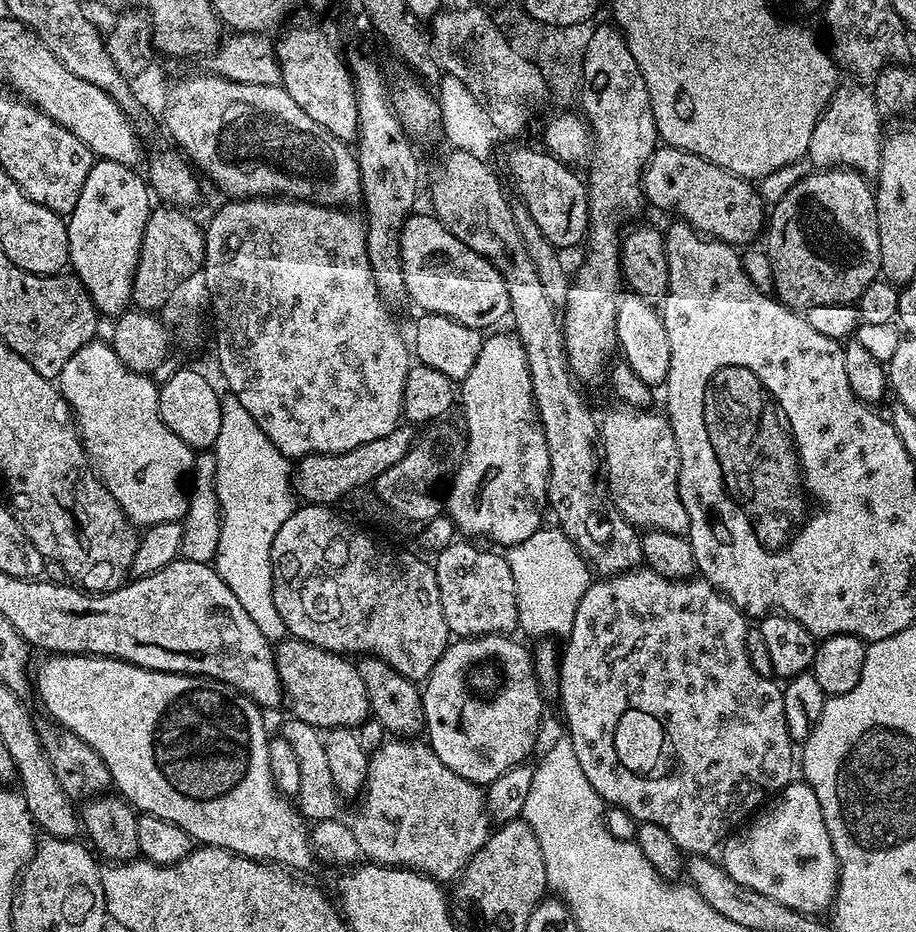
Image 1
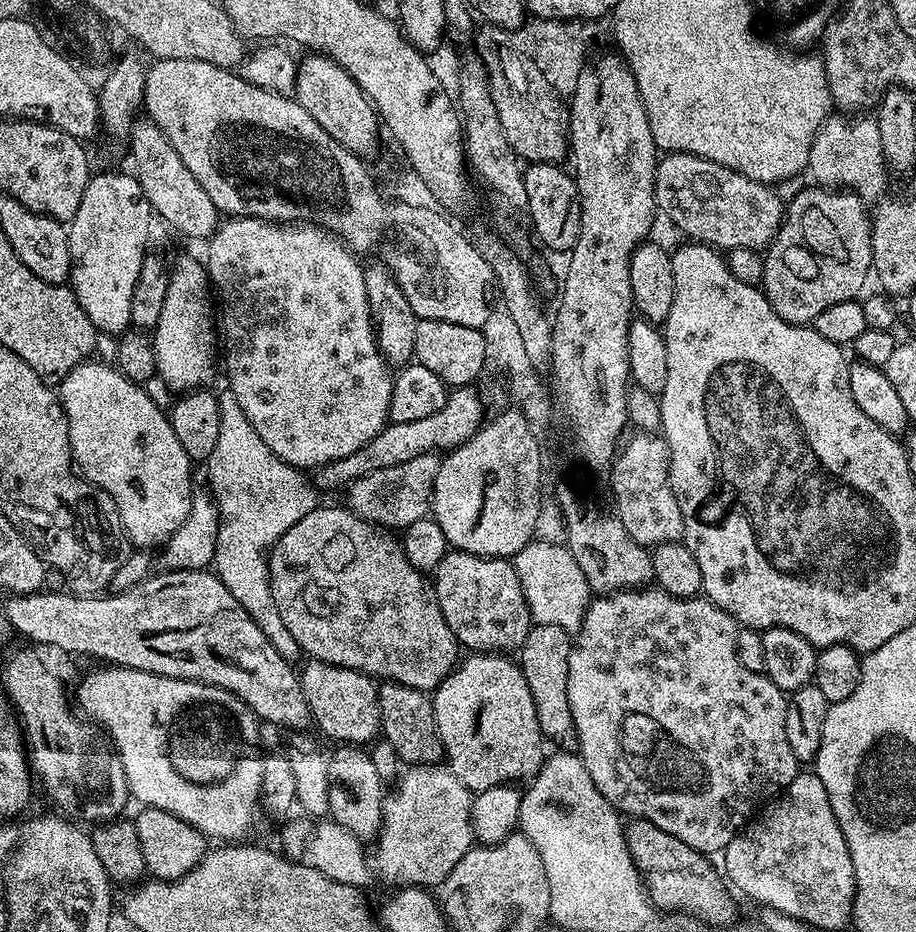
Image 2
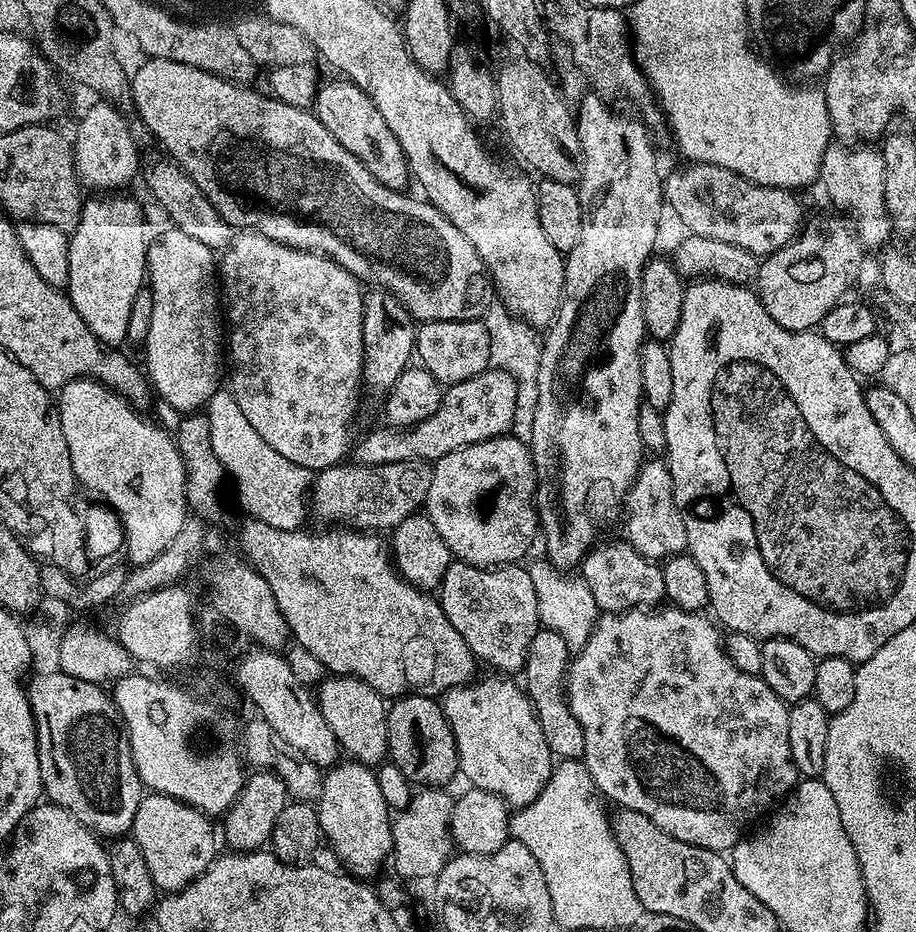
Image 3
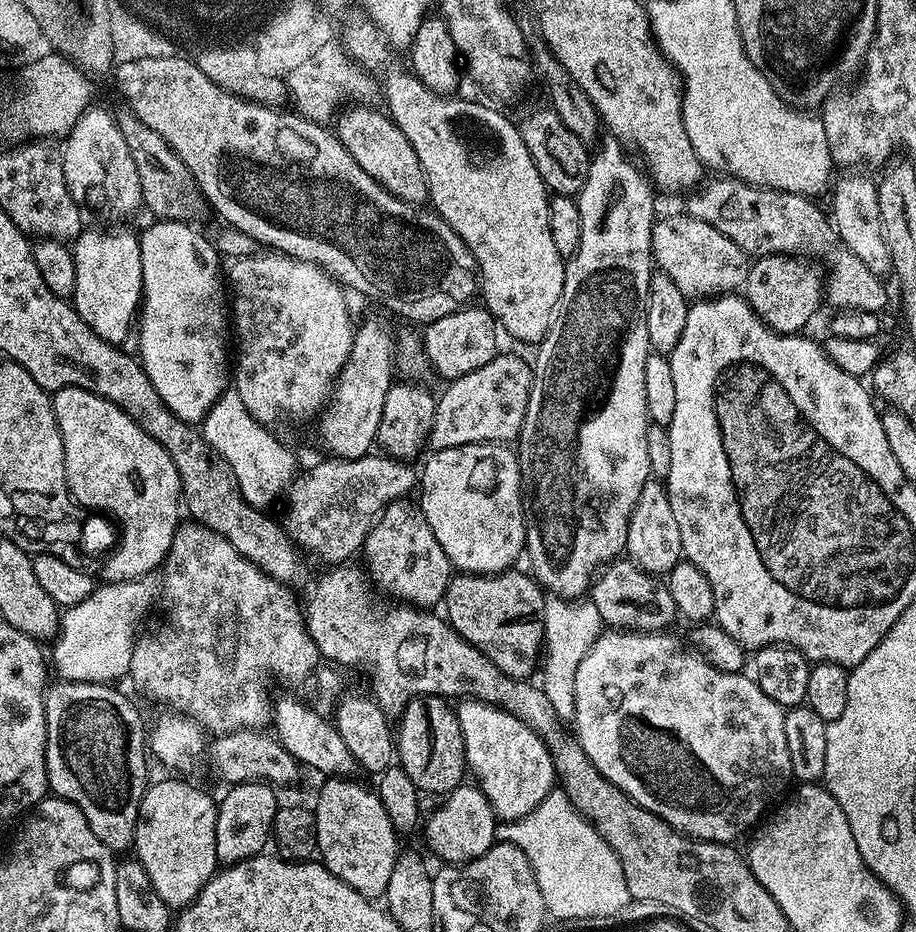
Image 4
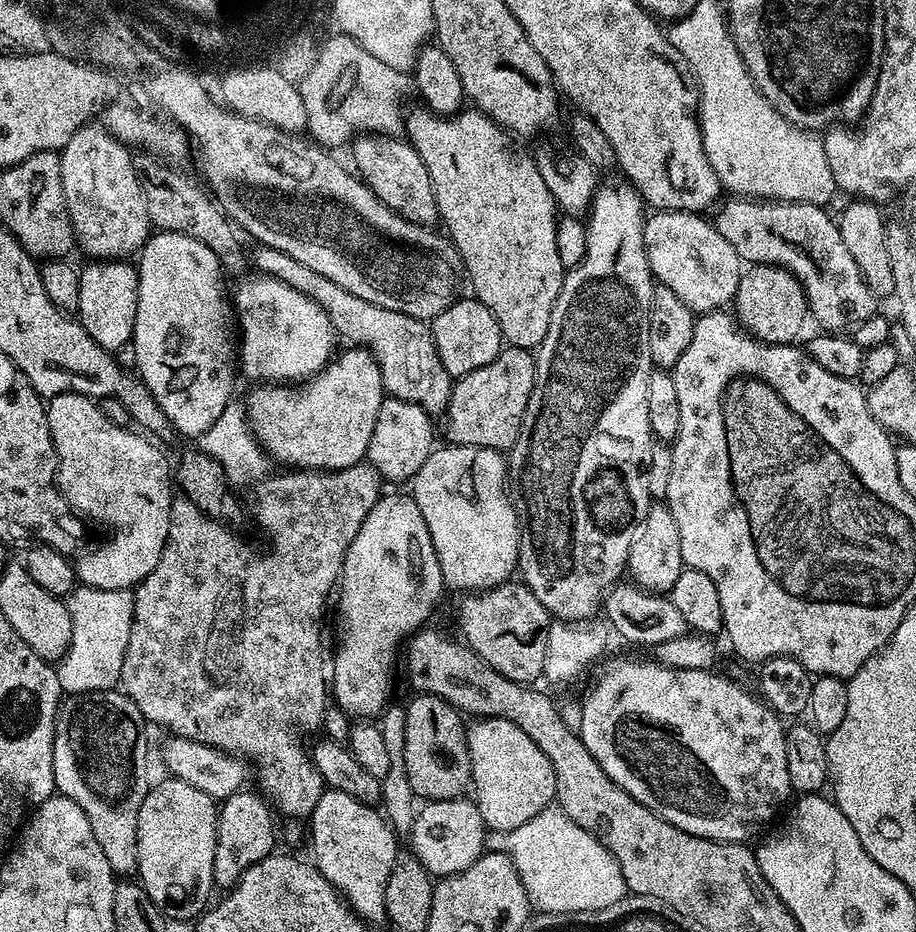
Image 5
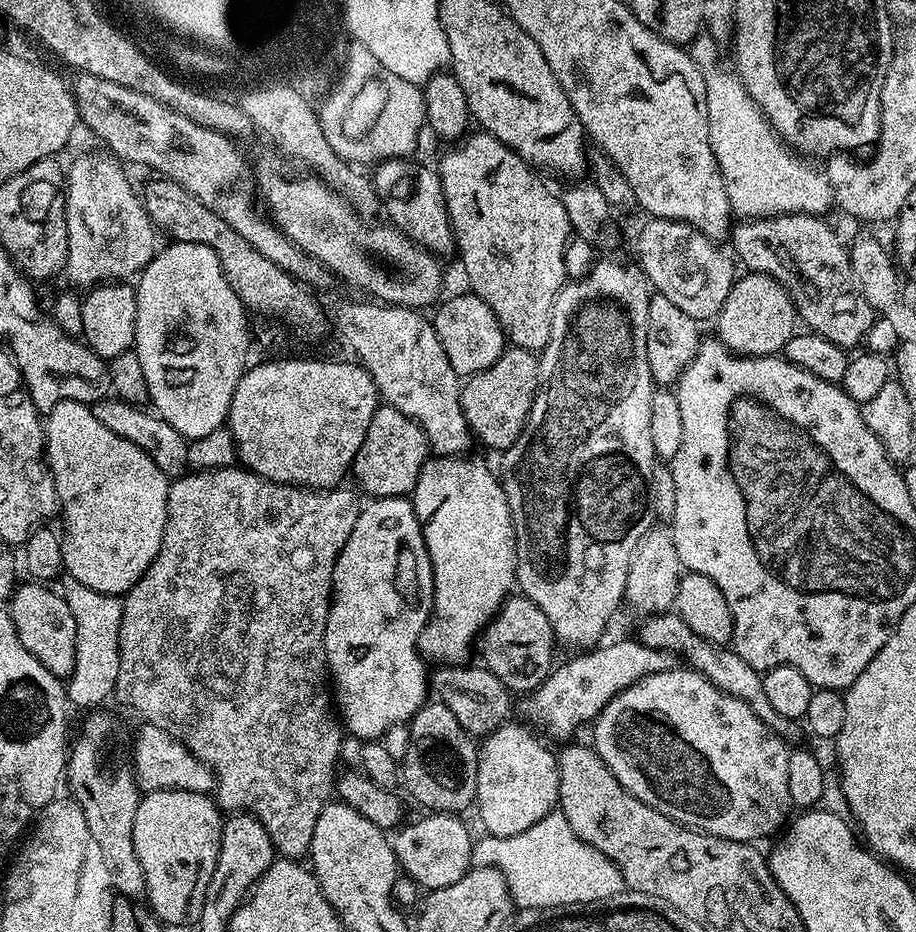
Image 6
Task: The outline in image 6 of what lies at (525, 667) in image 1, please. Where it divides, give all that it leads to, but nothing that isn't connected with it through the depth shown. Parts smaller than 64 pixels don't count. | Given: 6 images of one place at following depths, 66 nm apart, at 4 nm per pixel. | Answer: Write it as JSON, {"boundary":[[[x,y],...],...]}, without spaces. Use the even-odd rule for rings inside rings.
{"boundary":[[[505,722],[495,728],[491,734],[483,737],[478,751],[478,790],[474,801],[475,811],[480,811],[480,820],[484,823],[483,831],[489,836],[510,838],[530,830],[534,822],[542,822],[560,802],[560,766],[555,751],[551,752],[539,735],[531,736],[520,724]]]}

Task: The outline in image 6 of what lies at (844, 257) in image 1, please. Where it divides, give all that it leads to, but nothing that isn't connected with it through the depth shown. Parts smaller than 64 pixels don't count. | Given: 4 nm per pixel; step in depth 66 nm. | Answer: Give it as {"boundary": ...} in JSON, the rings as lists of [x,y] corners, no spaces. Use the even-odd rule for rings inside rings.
{"boundary":[[[745,271],[737,275],[732,284],[732,289],[722,303],[721,310],[714,317],[716,324],[715,335],[724,341],[727,348],[731,348],[733,353],[742,356],[774,356],[777,355],[790,342],[790,338],[798,331],[798,317],[796,307],[790,298],[790,294],[783,288],[777,280],[770,278],[761,272]]]}

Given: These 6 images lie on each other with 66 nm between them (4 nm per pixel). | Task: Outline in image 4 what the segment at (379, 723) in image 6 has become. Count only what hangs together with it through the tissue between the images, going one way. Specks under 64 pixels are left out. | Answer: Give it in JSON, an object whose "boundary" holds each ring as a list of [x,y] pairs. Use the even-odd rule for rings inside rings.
{"boundary":[[[405,498],[388,504],[364,538],[363,556],[365,560],[363,563],[371,583],[379,591],[382,589],[392,594],[393,599],[413,607],[423,608],[435,607],[443,601],[446,586],[452,577],[452,567],[417,503],[413,501],[410,503],[410,500]]]}

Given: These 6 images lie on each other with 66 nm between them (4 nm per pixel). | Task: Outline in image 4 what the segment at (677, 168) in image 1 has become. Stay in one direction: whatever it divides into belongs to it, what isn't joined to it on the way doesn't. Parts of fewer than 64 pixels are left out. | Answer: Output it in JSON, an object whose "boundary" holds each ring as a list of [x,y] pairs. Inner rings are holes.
{"boundary":[[[727,174],[715,178],[705,179],[687,197],[687,215],[721,231],[750,257],[808,254],[804,252],[816,252],[827,246],[830,224],[825,213],[824,216],[820,213],[815,199],[777,188],[758,188]]]}

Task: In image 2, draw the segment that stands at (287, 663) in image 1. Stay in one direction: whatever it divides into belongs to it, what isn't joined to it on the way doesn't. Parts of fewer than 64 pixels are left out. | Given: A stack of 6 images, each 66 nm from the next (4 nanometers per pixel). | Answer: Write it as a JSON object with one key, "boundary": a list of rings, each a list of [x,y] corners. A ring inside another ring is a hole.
{"boundary":[[[309,659],[308,665],[299,669],[298,675],[302,694],[308,703],[308,711],[314,724],[317,724],[332,740],[340,740],[344,746],[368,746],[381,735],[380,727],[380,690],[377,681],[364,672],[350,670],[342,666],[327,664],[321,660]]]}

